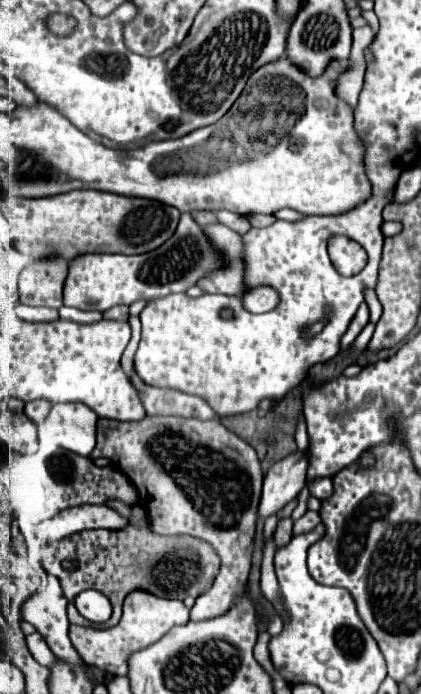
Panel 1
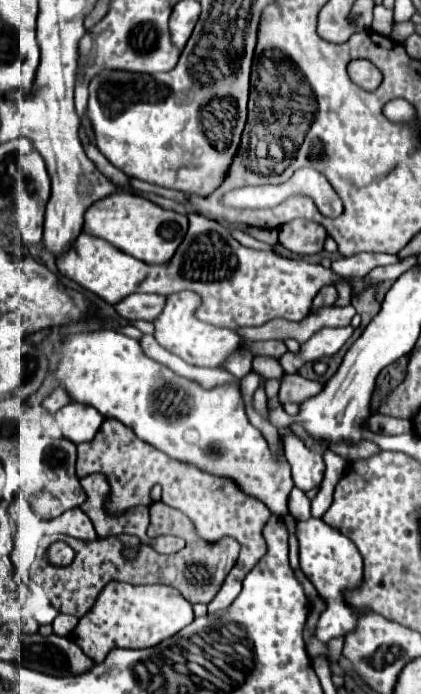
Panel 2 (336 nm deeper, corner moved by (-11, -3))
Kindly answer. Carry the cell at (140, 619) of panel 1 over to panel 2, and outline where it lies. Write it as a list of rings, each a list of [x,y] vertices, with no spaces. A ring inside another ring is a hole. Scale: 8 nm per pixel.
[[[111,582],[99,594],[95,606],[79,620],[73,630],[73,640],[95,662],[103,662],[113,648],[151,648],[165,638],[171,638],[195,618],[193,606],[171,586],[133,586]]]

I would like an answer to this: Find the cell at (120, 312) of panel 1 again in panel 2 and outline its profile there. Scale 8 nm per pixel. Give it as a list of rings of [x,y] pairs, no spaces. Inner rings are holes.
[[[131,294],[115,304],[115,310],[127,320],[155,320],[163,310],[165,296],[157,294]]]

